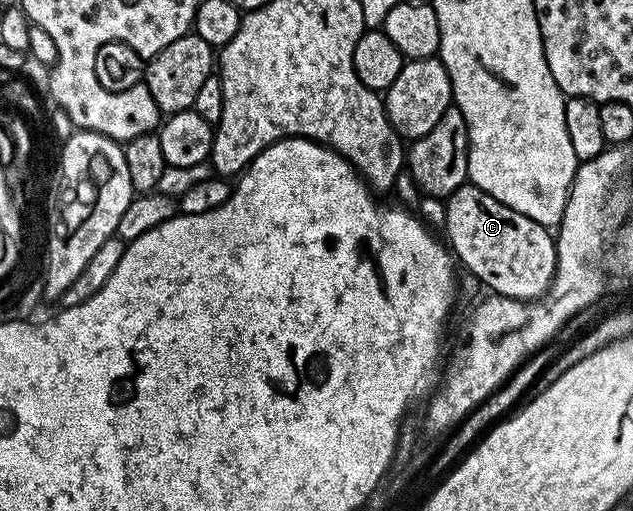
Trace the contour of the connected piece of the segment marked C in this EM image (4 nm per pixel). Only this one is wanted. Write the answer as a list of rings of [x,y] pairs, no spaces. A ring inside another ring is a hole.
[[[474,183],[462,185],[451,193],[445,205],[445,231],[452,254],[475,278],[489,287],[492,294],[519,300],[540,300],[550,292],[558,269],[558,244],[548,226],[538,218],[513,211],[507,204],[501,203],[496,194],[481,191]]]

